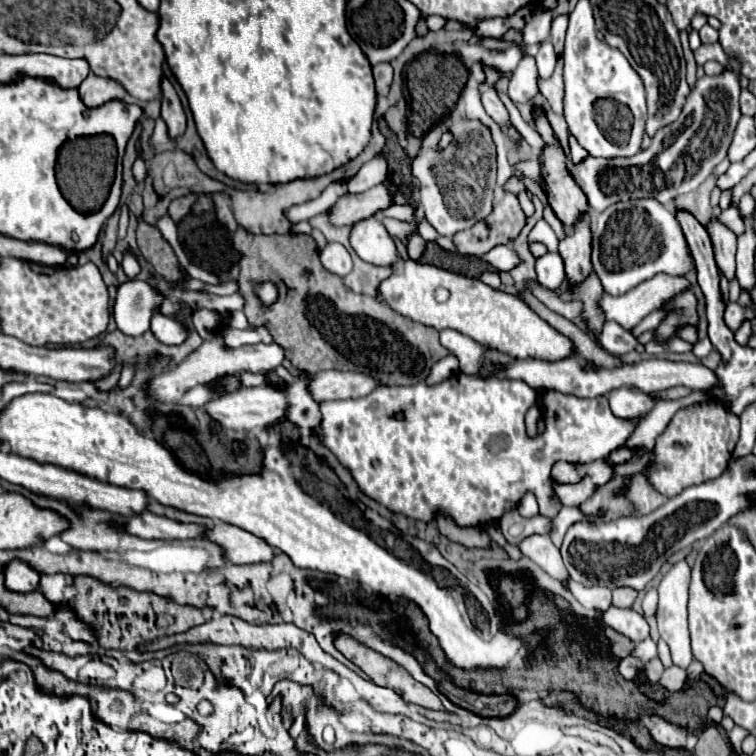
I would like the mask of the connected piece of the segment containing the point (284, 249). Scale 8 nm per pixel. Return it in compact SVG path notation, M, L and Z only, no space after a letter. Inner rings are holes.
M237 229L233 235L233 245L241 253L241 275L239 295L245 299L245 315L249 325L269 323L273 327L273 339L277 345L285 349L285 357L293 367L315 373L317 369L339 369L339 371L357 371L373 377L379 385L413 385L417 381L425 381L433 363L445 357L439 343L439 333L433 327L421 325L409 317L401 317L393 313L389 305L381 299L353 293L345 287L343 279L325 271L319 261L317 245L311 237L305 235L251 235L245 229ZM255 281L275 281L279 285L279 301L269 309L261 307L257 295L253 293Z

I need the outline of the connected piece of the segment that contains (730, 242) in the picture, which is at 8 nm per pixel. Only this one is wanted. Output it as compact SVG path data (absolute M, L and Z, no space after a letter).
M711 221L707 225L707 231L715 247L715 261L717 261L719 271L727 277L727 281L733 281L735 279L735 249L737 249L735 233L729 231L719 221Z

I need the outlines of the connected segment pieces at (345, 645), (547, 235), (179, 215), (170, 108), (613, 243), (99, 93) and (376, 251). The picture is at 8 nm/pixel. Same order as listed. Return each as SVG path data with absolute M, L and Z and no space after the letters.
M339 635L339 637L335 639L335 647L337 647L337 649L339 649L351 663L355 663L355 665L357 665L357 667L359 667L359 669L361 669L373 683L377 683L379 687L393 689L399 697L403 697L403 701L407 701L407 703L417 703L417 705L427 707L427 709L437 709L437 711L443 709L443 705L441 705L437 693L431 693L425 685L417 683L417 681L415 681L415 679L413 679L401 665L397 665L397 663L393 663L391 659L387 659L387 657L375 653L373 649L361 645L361 643L355 641L353 637L349 637L349 635Z
M541 219L535 227L533 227L533 231L529 233L529 241L533 243L533 241L541 241L541 243L545 243L547 245L547 249L549 251L557 251L559 239L557 239L557 235L553 233L553 229Z
M189 193L185 197L179 197L179 199L173 199L171 205L169 205L169 217L175 219L175 223L179 223L191 209L191 205L195 203L197 195L195 193Z
M163 77L163 81L161 81L161 89L163 89L161 117L165 119L165 123L169 127L169 135L177 137L185 131L185 113L183 113L181 101L179 101L179 97L167 77Z
M653 199L621 201L605 209L593 227L593 271L597 273L605 293L623 295L641 281L655 277L657 273L687 275L695 271L693 255L687 247L675 215Z
M89 73L89 77L85 77L85 81L77 87L77 91L79 91L81 101L89 109L101 107L103 103L107 103L111 99L123 99L127 95L125 89L117 81L103 79L103 77L97 77L93 73Z
M369 217L353 225L351 247L363 261L371 265L395 267L399 261L399 253L391 235L375 217Z

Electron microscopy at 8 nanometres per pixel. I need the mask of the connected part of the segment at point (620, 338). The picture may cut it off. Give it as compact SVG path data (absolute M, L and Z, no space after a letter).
M615 321L603 325L597 341L601 343L603 349L607 349L613 355L625 355L633 351L637 345L637 339L629 331L625 331L621 325L617 325Z

